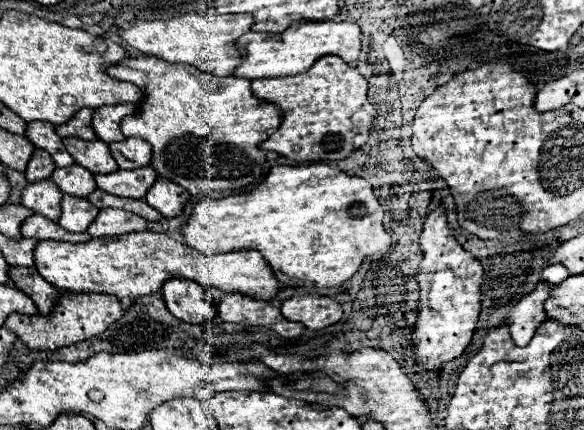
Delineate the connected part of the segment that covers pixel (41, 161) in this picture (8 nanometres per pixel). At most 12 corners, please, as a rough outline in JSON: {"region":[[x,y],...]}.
{"region":[[42,149],[34,155],[26,169],[30,183],[48,179],[56,165]]}

